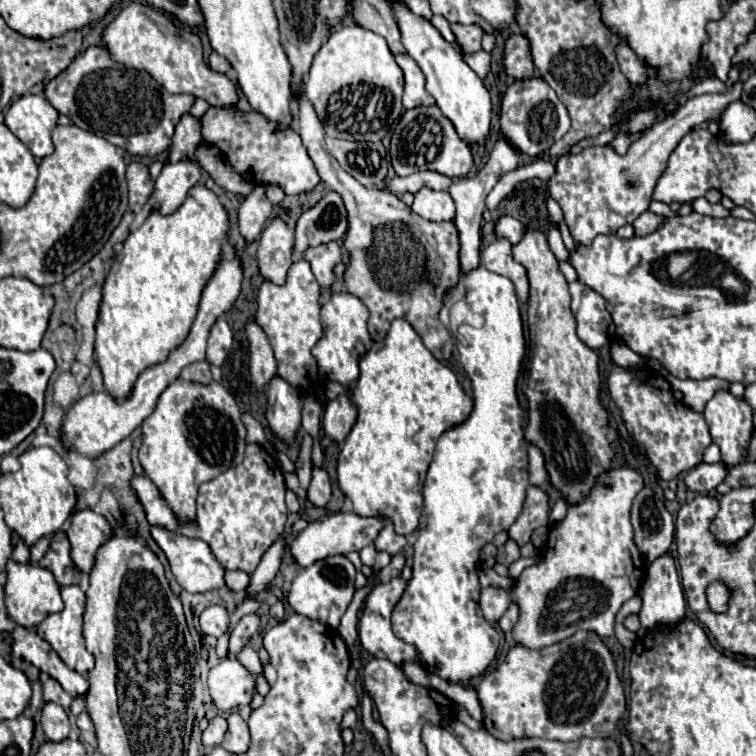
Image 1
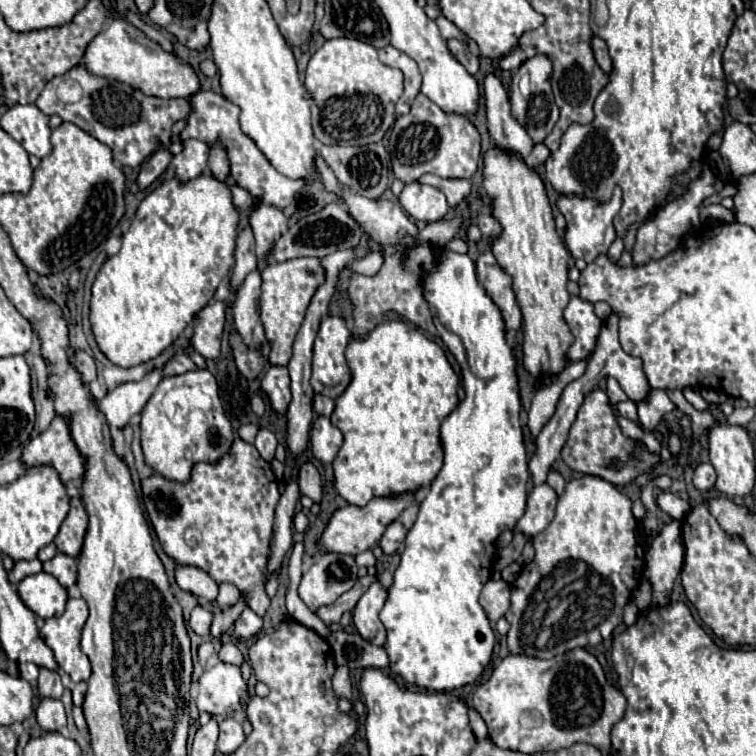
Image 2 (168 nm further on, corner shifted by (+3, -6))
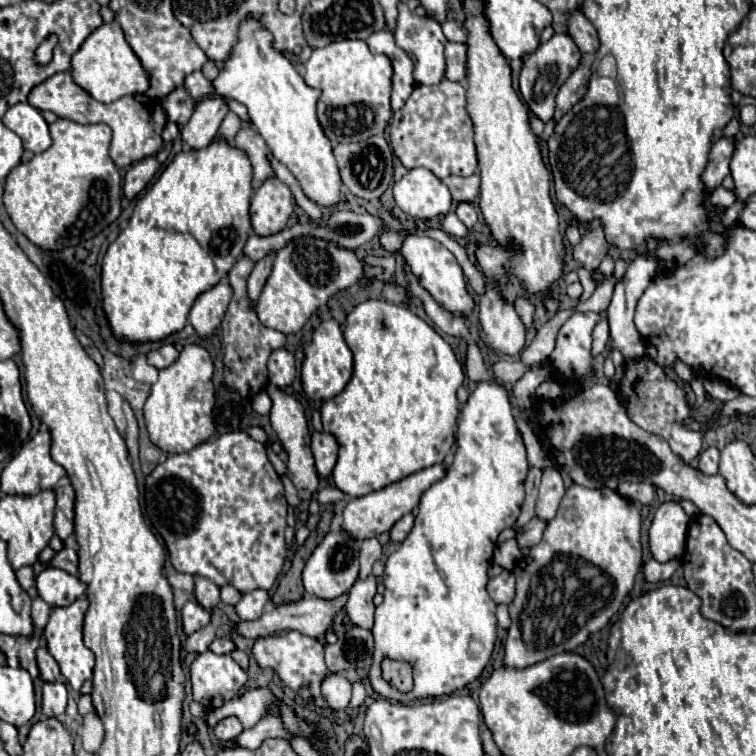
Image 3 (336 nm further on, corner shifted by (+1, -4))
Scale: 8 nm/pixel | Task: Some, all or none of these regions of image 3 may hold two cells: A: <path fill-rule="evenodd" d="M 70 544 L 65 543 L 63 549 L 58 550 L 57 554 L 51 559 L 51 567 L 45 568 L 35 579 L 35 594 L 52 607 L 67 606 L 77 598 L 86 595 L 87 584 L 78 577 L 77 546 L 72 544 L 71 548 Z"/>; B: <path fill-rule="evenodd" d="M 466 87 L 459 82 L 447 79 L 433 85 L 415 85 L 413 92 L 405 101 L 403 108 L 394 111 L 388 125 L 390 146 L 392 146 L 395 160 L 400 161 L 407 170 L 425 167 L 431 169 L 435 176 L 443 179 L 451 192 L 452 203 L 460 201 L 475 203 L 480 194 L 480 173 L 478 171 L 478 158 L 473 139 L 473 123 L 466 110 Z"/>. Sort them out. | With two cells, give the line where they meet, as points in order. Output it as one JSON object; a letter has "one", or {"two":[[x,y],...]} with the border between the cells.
{"A":{"two":[[51,567],[59,567],[72,575],[77,575]]},"B":{"two":[[478,172],[466,176],[451,174],[443,179]]}}

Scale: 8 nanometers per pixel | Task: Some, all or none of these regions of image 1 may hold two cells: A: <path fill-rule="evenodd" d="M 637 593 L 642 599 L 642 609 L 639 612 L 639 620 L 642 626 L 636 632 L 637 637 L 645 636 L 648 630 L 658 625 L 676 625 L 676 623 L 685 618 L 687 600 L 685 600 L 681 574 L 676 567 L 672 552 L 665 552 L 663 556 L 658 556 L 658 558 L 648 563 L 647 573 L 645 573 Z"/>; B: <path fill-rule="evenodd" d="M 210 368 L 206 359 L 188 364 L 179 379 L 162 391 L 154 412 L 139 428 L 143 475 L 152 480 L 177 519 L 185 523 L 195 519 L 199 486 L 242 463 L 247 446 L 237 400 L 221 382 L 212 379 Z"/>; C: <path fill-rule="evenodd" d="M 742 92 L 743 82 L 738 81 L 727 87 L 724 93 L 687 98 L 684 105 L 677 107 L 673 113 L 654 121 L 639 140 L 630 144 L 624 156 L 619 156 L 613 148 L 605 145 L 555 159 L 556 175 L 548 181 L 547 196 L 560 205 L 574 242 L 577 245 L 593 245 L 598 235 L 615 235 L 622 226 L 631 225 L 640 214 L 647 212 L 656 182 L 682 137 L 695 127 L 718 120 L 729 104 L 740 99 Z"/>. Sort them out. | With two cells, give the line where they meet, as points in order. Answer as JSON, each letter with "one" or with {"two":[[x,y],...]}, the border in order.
{"A":"one","B":{"two":[[179,378],[203,384],[209,383],[212,379]]},"C":"one"}

